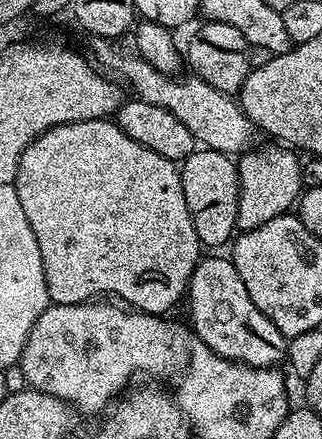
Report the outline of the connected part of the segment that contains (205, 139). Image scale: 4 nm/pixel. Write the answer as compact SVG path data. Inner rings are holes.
M97 40L92 44L94 45L92 57L102 71L116 76L130 91L134 90L132 93L136 97L147 104L159 104L159 108L167 108L167 112L174 113L204 149L218 150L221 154L230 156L240 156L254 145L253 123L242 112L240 105L230 95L219 92L219 88L211 88L211 84L207 84L202 78L196 76L181 78L182 76L164 74L158 68L152 67L147 60L138 57L136 53L124 54L117 47L120 45L112 41Z

